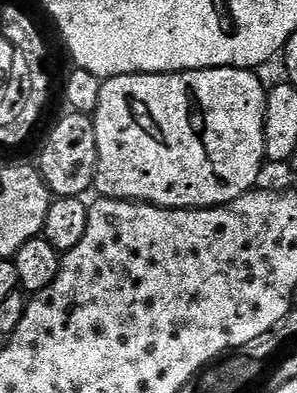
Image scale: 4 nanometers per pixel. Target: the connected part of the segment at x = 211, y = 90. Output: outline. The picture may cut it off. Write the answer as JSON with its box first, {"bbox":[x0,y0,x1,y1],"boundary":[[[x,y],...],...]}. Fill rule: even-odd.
{"bbox":[93,66,267,210],"boundary":[[[218,66],[204,70],[178,70],[175,74],[122,74],[106,79],[101,88],[101,100],[93,119],[97,138],[97,164],[94,193],[104,198],[126,202],[147,202],[164,206],[166,210],[202,210],[209,206],[224,206],[243,194],[256,189],[259,173],[265,167],[265,104],[267,90],[254,69],[239,70],[236,66]]]}

